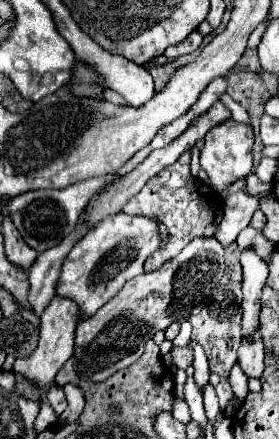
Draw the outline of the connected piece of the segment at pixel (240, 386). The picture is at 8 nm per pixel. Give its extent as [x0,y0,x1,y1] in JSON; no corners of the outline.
[229,363,249,409]

